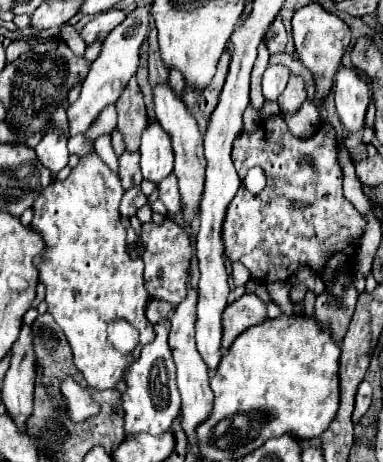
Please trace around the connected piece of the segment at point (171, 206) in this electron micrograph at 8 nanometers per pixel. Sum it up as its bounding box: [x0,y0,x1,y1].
[158,175,182,215]

